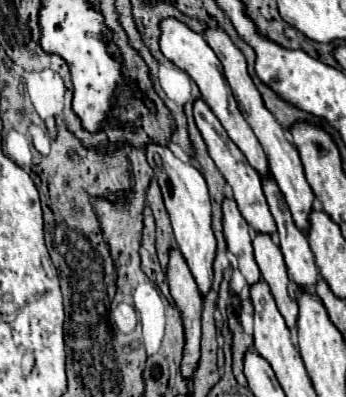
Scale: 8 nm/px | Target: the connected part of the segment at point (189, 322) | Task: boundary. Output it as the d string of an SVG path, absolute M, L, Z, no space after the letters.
M179 248L169 250L169 264L167 264L167 282L171 288L171 296L177 308L183 312L183 326L185 326L185 354L183 354L183 376L191 378L193 370L199 360L199 338L201 338L201 300L199 288L191 270L187 268L187 260Z

